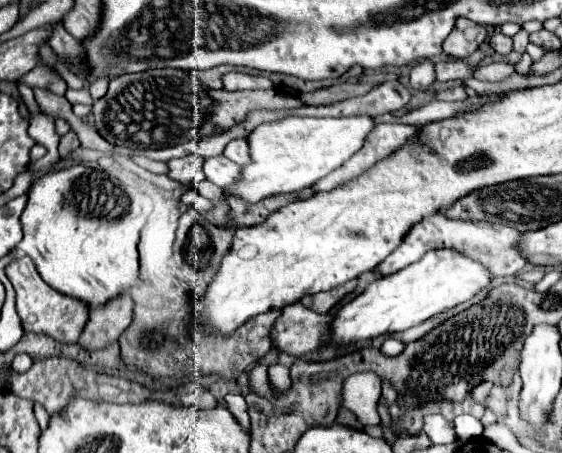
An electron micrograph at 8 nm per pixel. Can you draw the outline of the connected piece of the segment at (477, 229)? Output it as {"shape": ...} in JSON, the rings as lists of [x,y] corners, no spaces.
{"shape":[[[436,212],[434,216],[424,218],[424,222],[416,224],[406,238],[402,240],[402,244],[390,254],[390,260],[384,260],[382,266],[376,268],[376,272],[388,276],[394,274],[414,262],[418,262],[428,250],[432,248],[450,248],[450,250],[458,250],[464,256],[470,256],[472,260],[480,262],[482,266],[486,266],[492,274],[492,278],[500,278],[500,276],[514,276],[516,272],[520,272],[526,266],[526,260],[522,260],[522,254],[518,250],[520,244],[520,236],[522,232],[504,226],[504,224],[490,224],[490,222],[462,222],[462,220],[448,220],[442,212]]]}

